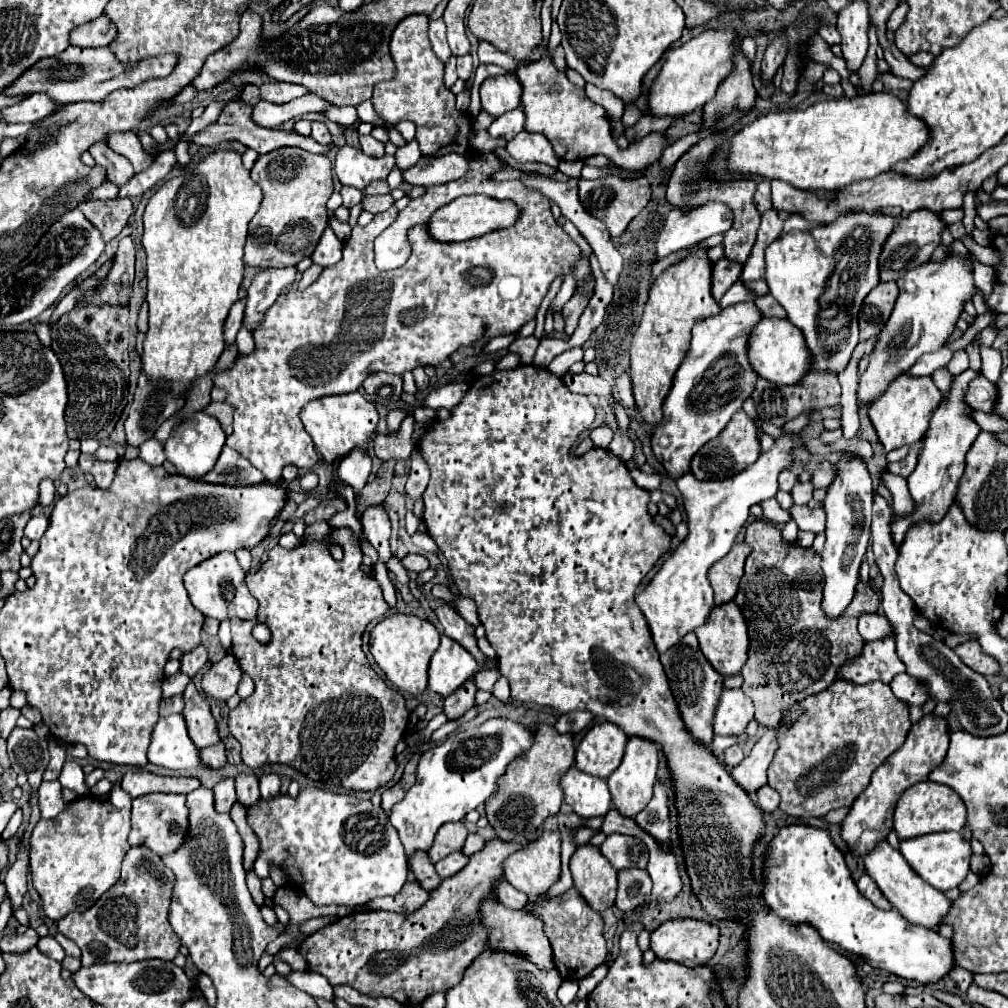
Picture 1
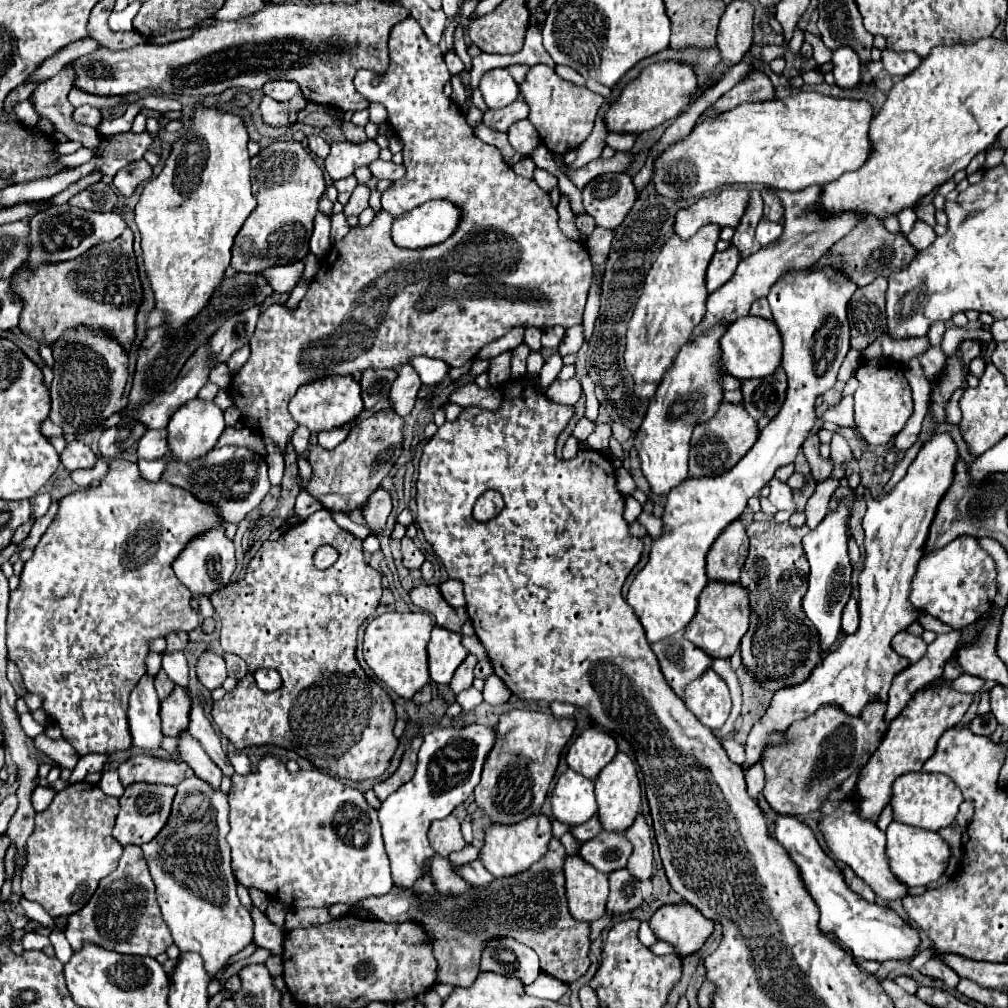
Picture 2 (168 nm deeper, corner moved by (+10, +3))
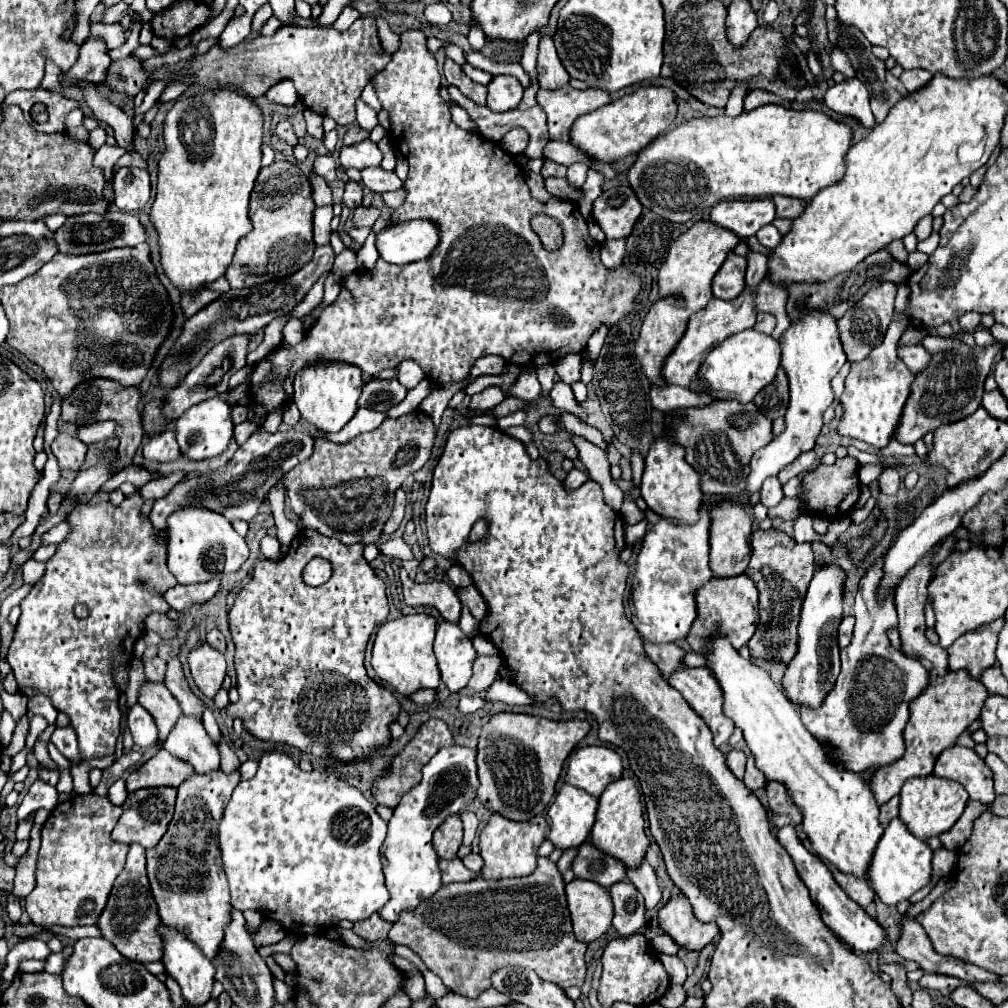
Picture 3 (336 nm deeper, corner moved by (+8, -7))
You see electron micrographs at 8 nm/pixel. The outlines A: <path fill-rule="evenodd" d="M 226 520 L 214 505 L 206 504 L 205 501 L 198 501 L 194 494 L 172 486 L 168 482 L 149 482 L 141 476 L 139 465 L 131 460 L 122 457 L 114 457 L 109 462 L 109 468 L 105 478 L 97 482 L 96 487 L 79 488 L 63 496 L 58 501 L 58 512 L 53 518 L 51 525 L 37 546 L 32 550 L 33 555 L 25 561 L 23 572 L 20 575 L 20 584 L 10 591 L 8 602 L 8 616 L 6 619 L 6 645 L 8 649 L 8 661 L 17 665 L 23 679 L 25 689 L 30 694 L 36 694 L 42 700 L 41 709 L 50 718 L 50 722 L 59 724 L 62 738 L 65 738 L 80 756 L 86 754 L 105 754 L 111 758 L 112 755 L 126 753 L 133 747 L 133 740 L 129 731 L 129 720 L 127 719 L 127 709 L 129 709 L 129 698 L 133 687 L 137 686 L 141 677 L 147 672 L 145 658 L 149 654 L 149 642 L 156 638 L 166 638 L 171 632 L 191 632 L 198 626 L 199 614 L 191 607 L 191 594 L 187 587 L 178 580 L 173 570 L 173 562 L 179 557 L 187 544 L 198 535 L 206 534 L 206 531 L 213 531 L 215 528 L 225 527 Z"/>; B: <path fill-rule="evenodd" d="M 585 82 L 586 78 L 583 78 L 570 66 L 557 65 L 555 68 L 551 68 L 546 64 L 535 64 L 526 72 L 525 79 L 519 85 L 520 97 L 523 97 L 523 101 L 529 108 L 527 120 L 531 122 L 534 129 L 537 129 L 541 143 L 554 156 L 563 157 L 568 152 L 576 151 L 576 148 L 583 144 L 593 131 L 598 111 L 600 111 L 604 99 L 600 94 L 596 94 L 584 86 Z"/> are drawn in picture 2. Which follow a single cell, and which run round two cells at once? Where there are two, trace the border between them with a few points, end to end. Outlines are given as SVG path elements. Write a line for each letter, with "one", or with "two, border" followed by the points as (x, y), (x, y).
A: one
B: two, border (554, 68), (553, 70), (561, 78), (583, 85)

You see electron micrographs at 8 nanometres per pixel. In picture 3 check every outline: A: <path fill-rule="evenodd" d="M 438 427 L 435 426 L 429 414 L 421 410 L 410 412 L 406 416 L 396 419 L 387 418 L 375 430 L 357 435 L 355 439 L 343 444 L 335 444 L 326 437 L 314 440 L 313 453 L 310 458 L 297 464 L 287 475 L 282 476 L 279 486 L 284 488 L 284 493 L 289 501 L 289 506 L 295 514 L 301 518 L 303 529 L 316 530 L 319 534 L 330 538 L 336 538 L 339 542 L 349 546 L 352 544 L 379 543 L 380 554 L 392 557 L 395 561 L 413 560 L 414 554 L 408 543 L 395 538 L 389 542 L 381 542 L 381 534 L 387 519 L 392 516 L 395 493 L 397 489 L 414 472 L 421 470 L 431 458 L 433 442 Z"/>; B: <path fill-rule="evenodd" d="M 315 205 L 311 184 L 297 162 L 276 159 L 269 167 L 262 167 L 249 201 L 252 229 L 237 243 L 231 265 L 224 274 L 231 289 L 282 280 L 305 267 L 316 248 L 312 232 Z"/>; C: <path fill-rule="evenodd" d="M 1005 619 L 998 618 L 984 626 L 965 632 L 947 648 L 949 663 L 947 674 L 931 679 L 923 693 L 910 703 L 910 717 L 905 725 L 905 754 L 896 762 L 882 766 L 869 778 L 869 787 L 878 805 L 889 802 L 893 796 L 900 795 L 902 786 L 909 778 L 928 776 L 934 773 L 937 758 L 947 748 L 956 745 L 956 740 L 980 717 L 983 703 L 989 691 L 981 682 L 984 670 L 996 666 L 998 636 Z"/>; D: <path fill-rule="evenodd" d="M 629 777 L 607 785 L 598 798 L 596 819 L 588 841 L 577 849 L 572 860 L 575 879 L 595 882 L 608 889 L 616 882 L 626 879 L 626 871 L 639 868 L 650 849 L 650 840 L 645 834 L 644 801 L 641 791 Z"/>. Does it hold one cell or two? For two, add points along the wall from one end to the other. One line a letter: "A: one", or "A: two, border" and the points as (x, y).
A: one
B: one
C: two, border (949, 670), (965, 668), (973, 677), (979, 679)
D: two, border (588, 841), (604, 853), (618, 859), (626, 870)

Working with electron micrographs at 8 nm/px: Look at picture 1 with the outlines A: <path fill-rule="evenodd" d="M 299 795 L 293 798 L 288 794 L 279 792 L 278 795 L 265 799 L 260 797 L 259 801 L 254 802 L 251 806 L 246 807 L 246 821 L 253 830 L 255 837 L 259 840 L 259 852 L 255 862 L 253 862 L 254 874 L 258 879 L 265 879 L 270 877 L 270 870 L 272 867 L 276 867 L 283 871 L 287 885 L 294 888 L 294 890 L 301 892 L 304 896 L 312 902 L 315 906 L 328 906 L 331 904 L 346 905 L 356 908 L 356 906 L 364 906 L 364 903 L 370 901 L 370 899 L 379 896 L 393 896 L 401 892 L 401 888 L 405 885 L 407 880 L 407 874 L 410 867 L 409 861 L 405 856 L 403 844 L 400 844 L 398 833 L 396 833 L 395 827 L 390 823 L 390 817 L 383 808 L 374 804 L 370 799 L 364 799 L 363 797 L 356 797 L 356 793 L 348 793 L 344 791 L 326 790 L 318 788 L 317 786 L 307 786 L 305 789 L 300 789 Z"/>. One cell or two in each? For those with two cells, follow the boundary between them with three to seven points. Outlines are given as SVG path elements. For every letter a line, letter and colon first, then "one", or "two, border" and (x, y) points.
A: one

